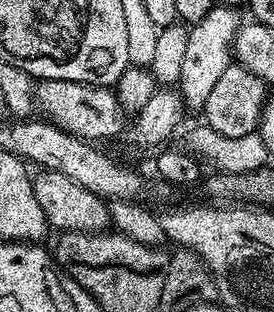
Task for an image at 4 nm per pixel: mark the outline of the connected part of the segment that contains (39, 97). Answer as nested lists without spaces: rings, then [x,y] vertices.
[[[52,79],[39,80],[34,87],[34,103],[41,116],[58,125],[65,131],[77,137],[83,137],[91,143],[103,143],[109,137],[114,137],[127,124],[127,114],[122,112],[118,102],[118,94],[113,88],[105,85],[85,85],[79,81]]]

